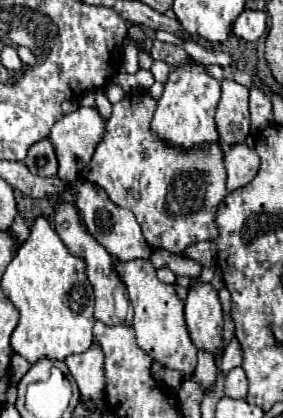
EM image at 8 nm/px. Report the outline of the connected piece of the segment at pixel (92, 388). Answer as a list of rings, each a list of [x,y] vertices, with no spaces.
[[[92,344],[84,354],[74,354],[66,358],[66,366],[72,378],[78,384],[82,398],[100,400],[104,394],[104,372],[102,372],[104,354],[98,344]]]

